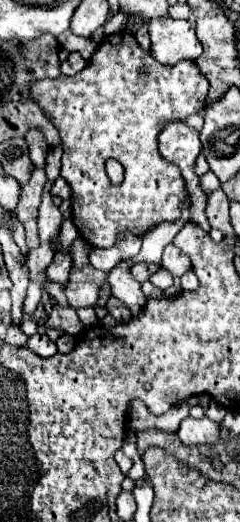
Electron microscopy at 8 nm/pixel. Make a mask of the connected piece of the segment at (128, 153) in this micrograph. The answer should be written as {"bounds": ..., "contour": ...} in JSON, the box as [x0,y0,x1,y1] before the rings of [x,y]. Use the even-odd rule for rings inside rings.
{"bounds":[32,31,208,247],"contour":[[[120,31],[114,33],[110,37],[104,37],[104,41],[98,45],[96,53],[90,57],[90,61],[86,63],[86,67],[76,73],[74,77],[66,77],[60,75],[56,79],[40,79],[32,85],[32,97],[40,103],[42,111],[48,113],[52,117],[52,123],[56,125],[56,129],[60,131],[60,139],[64,145],[64,155],[62,155],[62,169],[60,169],[60,177],[64,177],[72,189],[72,221],[80,233],[80,239],[86,241],[92,247],[114,247],[120,239],[120,235],[124,233],[134,233],[134,235],[144,235],[148,233],[154,225],[162,223],[162,221],[176,221],[182,215],[182,205],[186,199],[186,185],[184,185],[184,177],[180,175],[180,169],[176,169],[176,165],[164,161],[158,153],[158,133],[160,129],[164,129],[164,125],[168,125],[168,121],[182,121],[186,117],[190,117],[192,113],[200,113],[206,107],[206,97],[208,97],[208,79],[202,75],[202,71],[198,69],[198,65],[194,61],[180,61],[174,67],[168,65],[160,65],[148,51],[142,51],[134,39],[134,35],[130,35],[128,31]],[[106,159],[116,159],[120,161],[120,165],[124,167],[124,181],[120,185],[114,185],[106,171],[104,171],[104,163]]]}

